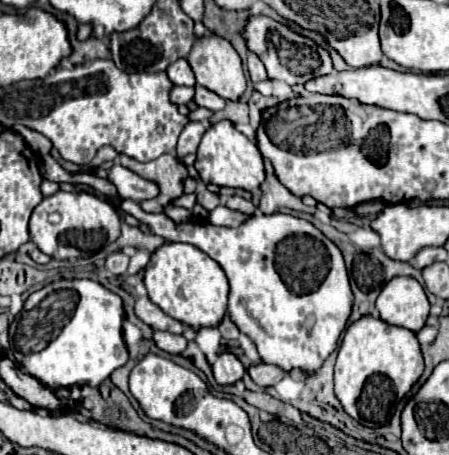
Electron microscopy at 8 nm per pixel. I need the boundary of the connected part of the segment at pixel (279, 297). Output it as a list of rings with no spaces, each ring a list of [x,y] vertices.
[[[44,155],[44,178],[57,183],[82,184],[94,188],[96,192],[108,196],[108,198],[118,198],[120,208],[134,216],[136,220],[142,220],[144,224],[150,226],[152,234],[162,236],[166,242],[186,242],[208,254],[212,260],[216,260],[228,282],[230,282],[230,298],[228,298],[228,316],[230,320],[238,326],[242,334],[246,334],[258,348],[258,354],[264,364],[274,364],[282,368],[284,372],[292,372],[298,368],[302,376],[314,374],[320,370],[322,362],[336,350],[340,334],[344,332],[348,318],[352,314],[352,304],[354,296],[350,290],[350,280],[348,272],[344,266],[342,252],[334,242],[330,242],[318,228],[314,228],[310,222],[290,216],[290,214],[256,214],[242,222],[236,228],[224,228],[224,226],[212,226],[208,220],[188,220],[182,224],[172,222],[164,214],[148,214],[140,208],[138,202],[134,200],[124,200],[118,196],[116,186],[110,180],[102,180],[92,172],[77,172],[71,174],[66,172],[59,163],[50,155]]]

